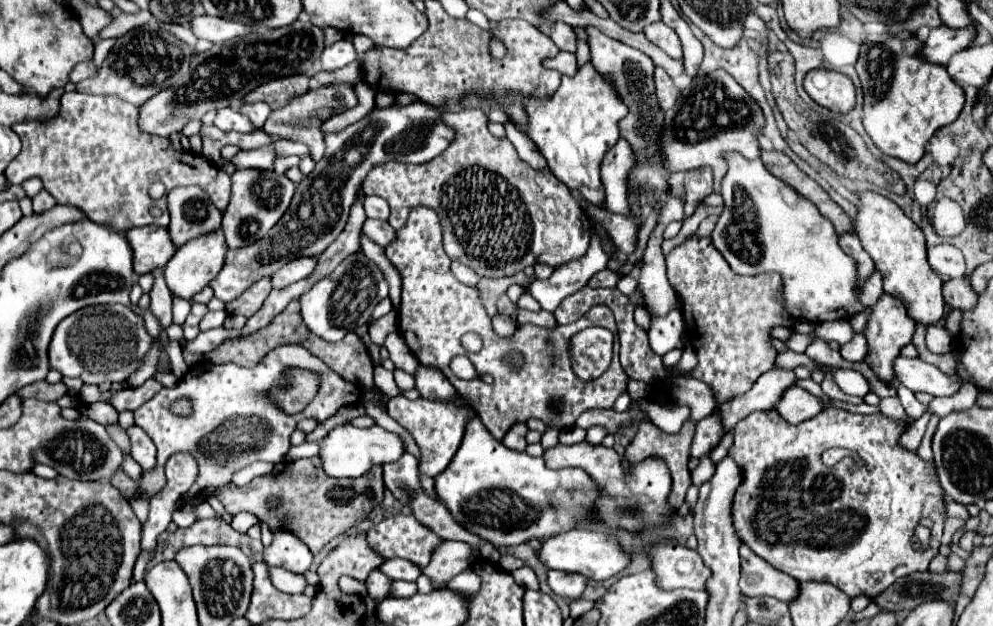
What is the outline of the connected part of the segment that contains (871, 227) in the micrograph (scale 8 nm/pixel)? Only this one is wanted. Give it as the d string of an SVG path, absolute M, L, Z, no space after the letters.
M872 191L858 193L858 213L854 219L854 233L858 235L864 251L872 257L884 279L884 291L904 303L908 315L922 323L932 325L944 317L942 281L926 261L926 241L922 229L904 215L904 211L888 197Z

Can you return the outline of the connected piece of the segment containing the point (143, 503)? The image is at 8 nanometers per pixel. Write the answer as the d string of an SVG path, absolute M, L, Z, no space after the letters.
M136 498L131 500L130 503L132 503L132 509L134 510L134 513L138 515L140 523L144 523L146 517L148 517L149 500L145 498Z

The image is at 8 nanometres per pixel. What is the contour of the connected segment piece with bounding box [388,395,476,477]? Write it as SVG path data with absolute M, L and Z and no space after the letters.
M396 395L388 401L388 415L400 423L406 431L410 431L410 435L414 437L416 445L420 447L422 453L422 463L420 463L420 473L426 473L430 477L436 477L438 473L442 473L448 463L452 461L454 453L458 451L462 437L464 437L464 429L470 417L476 415L476 411L470 407L466 397L456 397L456 399L416 399L410 401L404 395Z

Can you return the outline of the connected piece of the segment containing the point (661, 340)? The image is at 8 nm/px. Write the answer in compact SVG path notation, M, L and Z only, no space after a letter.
M672 309L664 317L650 315L650 329L648 339L650 347L658 355L666 355L672 349L682 349L682 331L684 331L684 319L678 309Z

